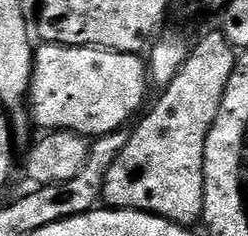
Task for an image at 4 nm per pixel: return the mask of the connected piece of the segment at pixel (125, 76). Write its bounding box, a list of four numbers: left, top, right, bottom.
[29,43,149,139]

